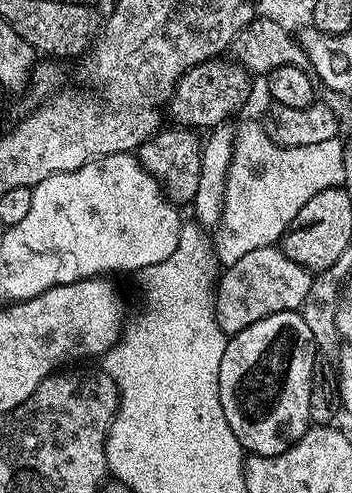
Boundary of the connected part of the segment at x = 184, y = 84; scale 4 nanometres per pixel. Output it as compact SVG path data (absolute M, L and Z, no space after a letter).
M231 58L206 60L193 66L175 83L169 101L169 116L176 125L195 130L210 130L228 123L234 112L239 112L251 96L252 73Z

